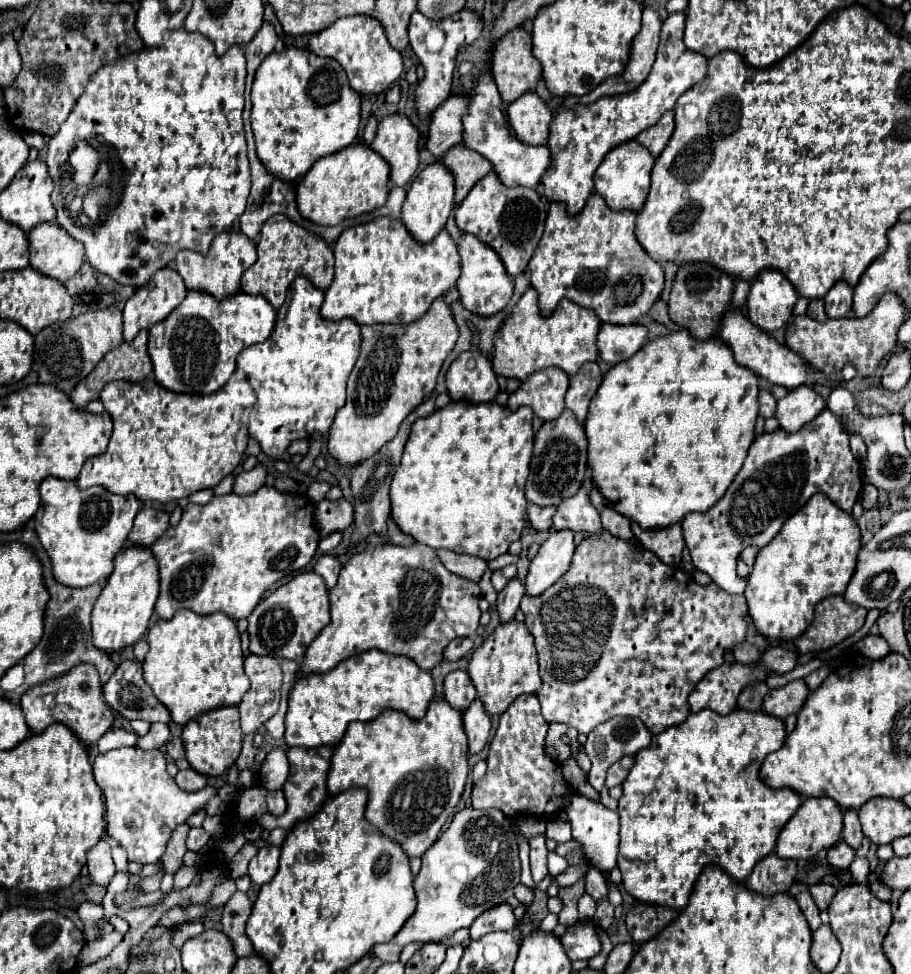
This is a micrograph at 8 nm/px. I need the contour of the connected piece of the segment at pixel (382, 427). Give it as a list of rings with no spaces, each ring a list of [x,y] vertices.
[[[438,298],[420,320],[408,326],[362,326],[360,334],[362,348],[348,378],[346,404],[338,410],[328,434],[328,452],[338,460],[338,466],[356,466],[368,460],[396,436],[402,420],[432,394],[438,372],[458,338],[454,316],[444,298]]]

